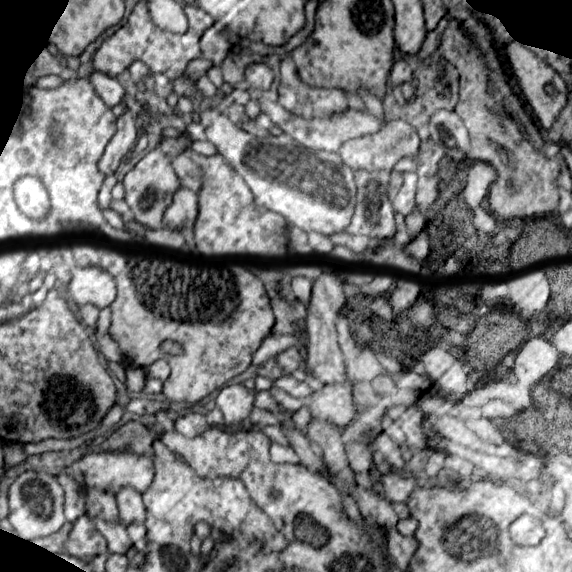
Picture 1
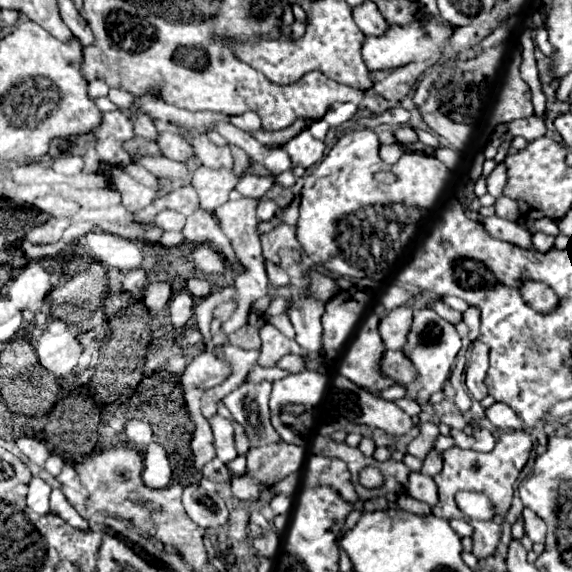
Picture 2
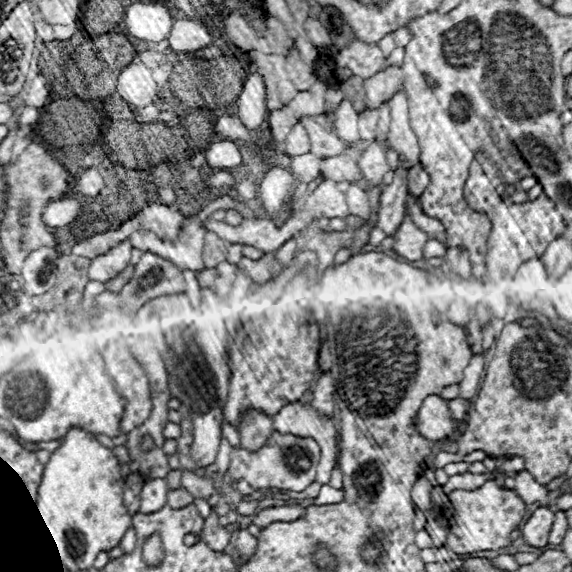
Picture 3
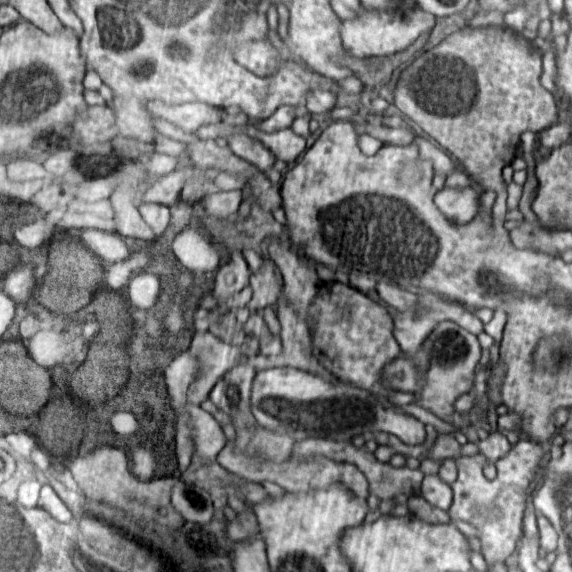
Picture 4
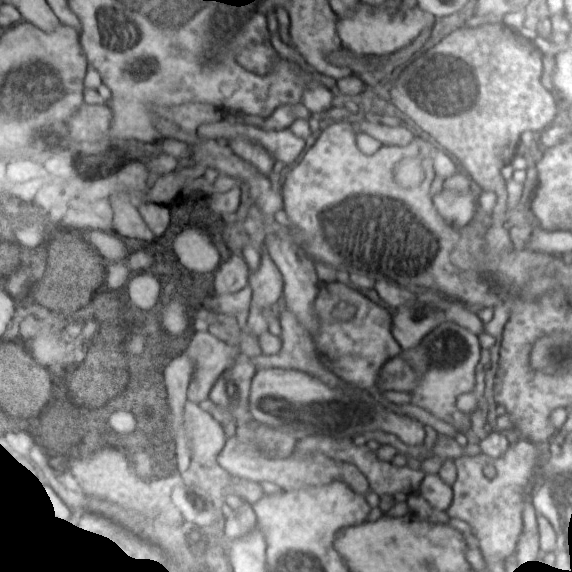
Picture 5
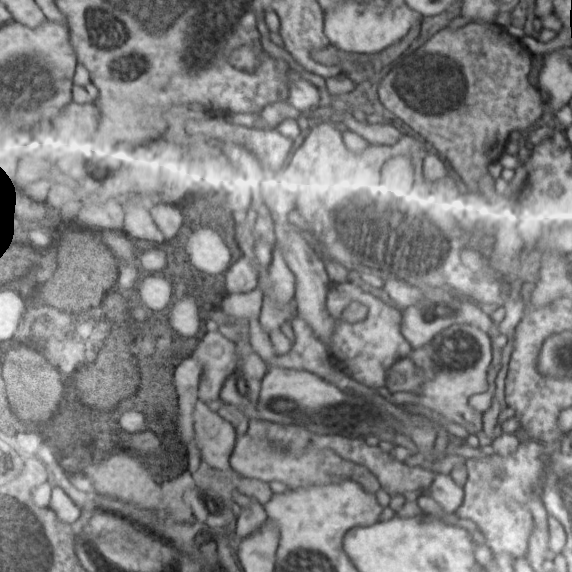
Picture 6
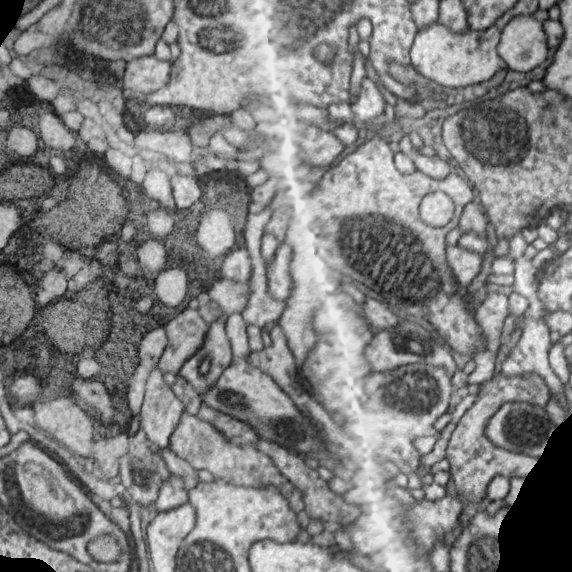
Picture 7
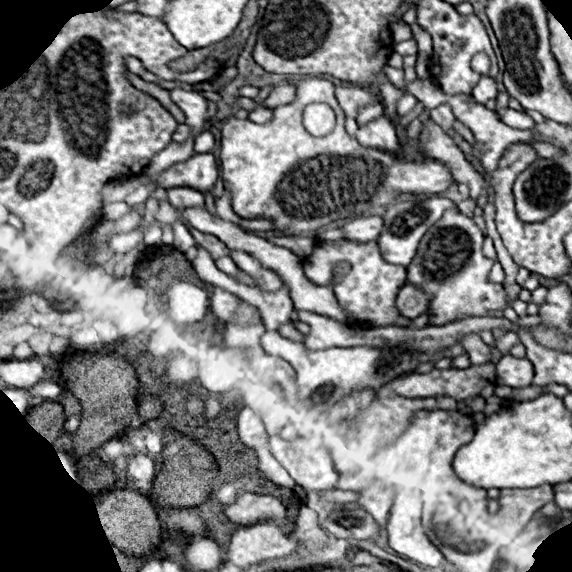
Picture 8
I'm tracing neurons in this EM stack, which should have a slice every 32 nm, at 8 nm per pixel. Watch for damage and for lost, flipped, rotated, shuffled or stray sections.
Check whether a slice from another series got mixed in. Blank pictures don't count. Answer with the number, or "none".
none

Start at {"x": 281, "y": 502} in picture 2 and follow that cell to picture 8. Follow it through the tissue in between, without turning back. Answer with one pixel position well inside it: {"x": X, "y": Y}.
{"x": 356, "y": 480}

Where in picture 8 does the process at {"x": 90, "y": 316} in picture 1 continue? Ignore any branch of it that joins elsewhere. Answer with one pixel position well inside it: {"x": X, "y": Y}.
{"x": 367, "y": 116}

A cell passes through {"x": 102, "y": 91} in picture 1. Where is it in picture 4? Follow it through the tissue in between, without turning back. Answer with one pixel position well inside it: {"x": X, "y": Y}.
{"x": 508, "y": 422}

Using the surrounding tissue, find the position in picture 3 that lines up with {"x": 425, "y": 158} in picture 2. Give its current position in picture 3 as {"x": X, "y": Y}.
{"x": 467, "y": 346}

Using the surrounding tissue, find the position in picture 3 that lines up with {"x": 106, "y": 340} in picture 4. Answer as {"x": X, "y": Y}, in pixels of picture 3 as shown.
{"x": 164, "y": 136}

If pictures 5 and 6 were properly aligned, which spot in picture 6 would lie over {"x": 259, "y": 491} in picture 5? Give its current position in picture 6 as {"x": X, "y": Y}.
{"x": 270, "y": 492}

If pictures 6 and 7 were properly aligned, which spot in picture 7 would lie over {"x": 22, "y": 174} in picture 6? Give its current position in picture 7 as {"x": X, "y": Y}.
{"x": 61, "y": 102}

